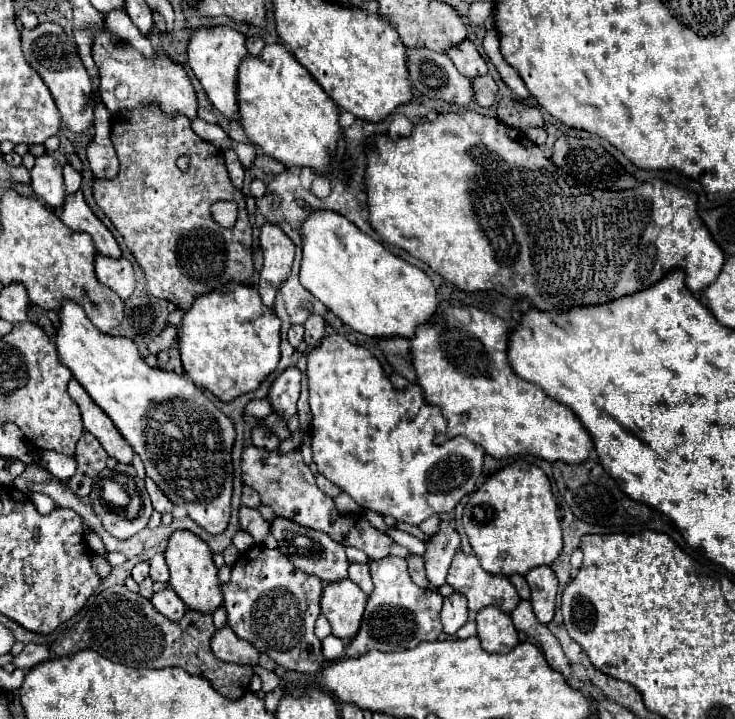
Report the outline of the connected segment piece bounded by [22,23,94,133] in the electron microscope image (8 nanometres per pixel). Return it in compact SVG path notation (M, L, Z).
M42 23L34 31L22 29L22 53L28 61L28 65L42 77L42 81L50 89L54 103L60 111L62 123L70 131L76 131L76 133L88 129L92 125L92 111L94 111L94 101L90 103L92 81L78 57L74 39L70 35L66 35L60 25Z

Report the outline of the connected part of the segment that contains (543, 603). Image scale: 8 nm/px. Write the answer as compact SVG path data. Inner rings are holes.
M534 567L526 573L526 581L530 585L530 603L534 607L534 615L540 623L548 623L554 617L554 603L558 581L550 567Z

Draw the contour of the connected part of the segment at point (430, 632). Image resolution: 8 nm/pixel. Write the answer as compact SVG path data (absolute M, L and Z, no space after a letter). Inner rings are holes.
M384 557L380 561L372 561L370 575L372 575L374 591L368 597L358 633L346 645L348 657L358 659L372 649L384 653L406 651L422 641L436 641L442 635L442 623L440 623L442 595L414 585L408 575L404 559Z

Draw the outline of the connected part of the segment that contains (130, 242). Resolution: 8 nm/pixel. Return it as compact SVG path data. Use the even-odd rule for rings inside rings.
M146 105L136 109L120 109L112 115L112 143L118 147L120 173L116 179L94 179L92 191L98 207L108 215L112 225L124 237L126 247L134 253L136 261L142 265L148 289L154 297L174 303L178 309L186 311L194 301L194 295L210 293L222 289L228 281L244 283L254 273L252 263L252 227L244 207L244 195L232 185L222 151L214 145L202 141L190 129L190 119L184 115L168 117L160 107ZM186 155L190 159L188 171L182 171L176 161ZM216 201L232 201L238 205L238 219L234 227L222 227L212 219L210 207Z

